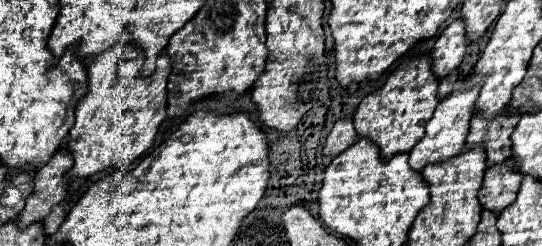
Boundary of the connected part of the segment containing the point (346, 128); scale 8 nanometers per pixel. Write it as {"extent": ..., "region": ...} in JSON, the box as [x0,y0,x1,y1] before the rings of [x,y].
{"extent":[323,118,357,158],"region":[[[345,118],[345,120],[339,120],[331,134],[327,136],[327,142],[323,146],[323,156],[329,156],[329,158],[335,158],[339,156],[341,152],[345,152],[353,142],[357,142],[357,132],[353,128],[353,120],[351,118]]]}

